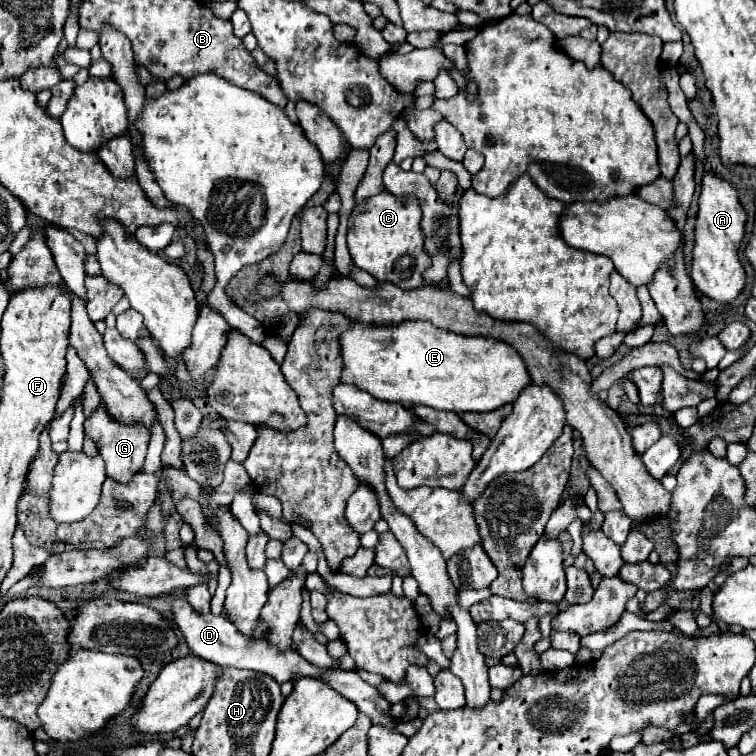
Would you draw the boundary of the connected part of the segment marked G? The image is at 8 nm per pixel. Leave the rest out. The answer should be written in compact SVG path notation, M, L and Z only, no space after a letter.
M104 405L90 415L90 419L86 419L84 423L84 433L88 437L92 437L96 443L100 443L100 455L106 461L106 471L108 475L118 481L118 483L128 483L132 479L132 475L136 475L138 471L142 471L144 467L144 459L146 459L146 451L148 451L148 431L142 425L118 425L104 409Z

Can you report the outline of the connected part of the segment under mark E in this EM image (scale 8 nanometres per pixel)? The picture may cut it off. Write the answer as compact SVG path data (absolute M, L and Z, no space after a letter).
M356 321L352 329L342 333L340 347L344 357L340 379L342 383L352 383L376 399L394 401L406 409L412 409L414 405L426 405L438 411L488 413L506 403L514 403L522 389L532 383L526 371L526 363L522 363L522 357L514 353L510 345L500 343L498 339L462 337L458 333L448 333L428 321L404 321L392 327L362 325Z

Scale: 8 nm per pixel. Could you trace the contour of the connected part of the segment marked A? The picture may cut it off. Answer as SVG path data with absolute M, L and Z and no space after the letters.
M706 171L702 177L700 211L696 221L696 245L690 277L702 295L714 299L722 307L732 305L746 285L746 271L738 257L738 249L744 237L744 225L746 211L738 201L736 189L722 177Z

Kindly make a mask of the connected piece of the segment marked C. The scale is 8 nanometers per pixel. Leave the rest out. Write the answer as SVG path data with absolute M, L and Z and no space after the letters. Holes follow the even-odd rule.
M382 191L364 203L358 203L348 219L348 249L354 265L378 281L388 281L398 287L416 289L426 285L422 273L430 267L430 259L422 247L424 237L420 229L420 217L420 203L412 195L394 197L388 191ZM402 257L410 259L408 267L396 267Z

